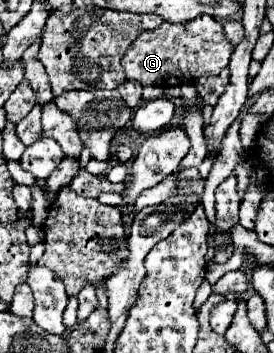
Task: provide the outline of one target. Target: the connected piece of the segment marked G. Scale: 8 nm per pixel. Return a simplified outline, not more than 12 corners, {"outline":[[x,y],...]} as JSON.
{"outline":[[212,16],[140,32],[128,80],[168,88],[220,74],[234,48]]}

